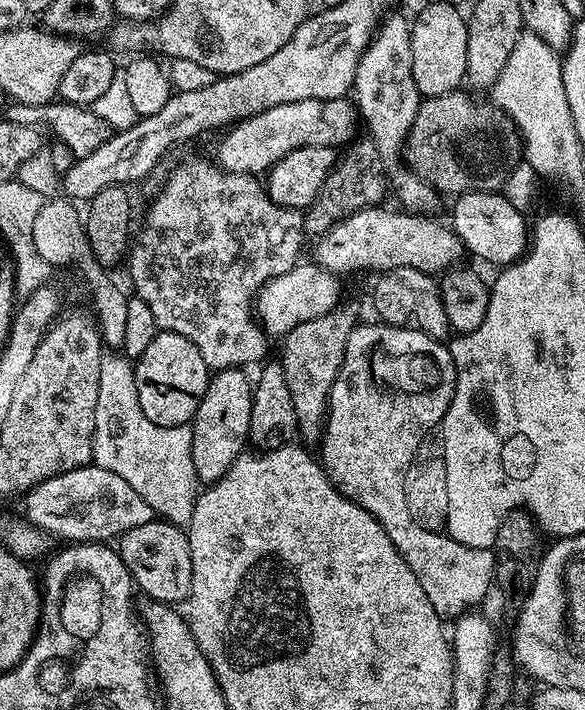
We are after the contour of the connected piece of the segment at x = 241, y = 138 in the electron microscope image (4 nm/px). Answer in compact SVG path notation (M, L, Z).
M306 98L298 102L286 102L282 106L270 106L258 114L237 120L223 133L220 145L216 148L215 163L225 172L237 172L243 176L256 176L267 173L290 150L306 146L326 146L339 149L357 139L358 113L351 99L319 100Z

